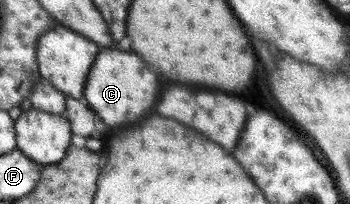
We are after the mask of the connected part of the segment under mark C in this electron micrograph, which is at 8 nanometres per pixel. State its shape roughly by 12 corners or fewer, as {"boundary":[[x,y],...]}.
{"boundary":[[99,49],[82,97],[108,127],[150,113],[156,75],[138,55]]}

